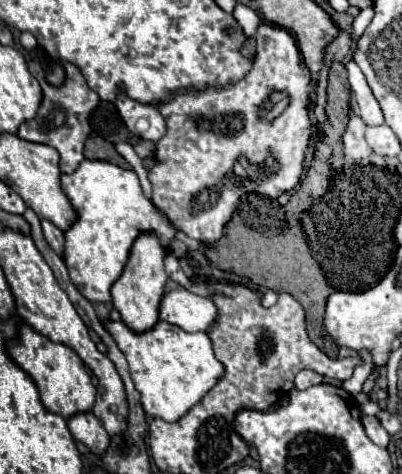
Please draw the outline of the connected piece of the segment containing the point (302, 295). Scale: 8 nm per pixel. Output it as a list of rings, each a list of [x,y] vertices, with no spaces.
[[[245,195],[239,203],[239,209],[233,213],[233,219],[227,223],[223,239],[219,239],[215,243],[215,249],[209,249],[205,255],[217,269],[247,277],[255,285],[267,287],[275,293],[293,295],[307,313],[307,331],[311,341],[329,357],[337,357],[337,343],[333,339],[327,339],[327,333],[323,333],[323,311],[327,295],[331,295],[331,291],[335,289],[329,287],[319,263],[309,253],[309,245],[305,241],[299,219],[305,207],[307,203],[297,199],[297,195],[285,207],[263,195]]]

